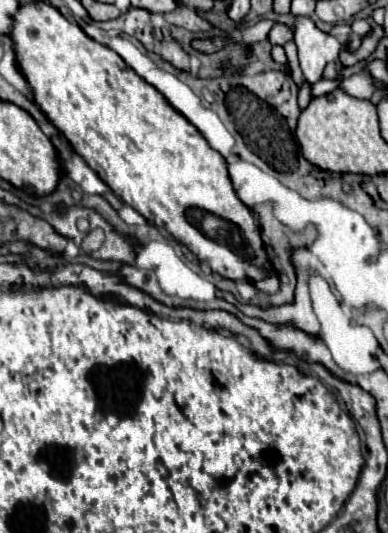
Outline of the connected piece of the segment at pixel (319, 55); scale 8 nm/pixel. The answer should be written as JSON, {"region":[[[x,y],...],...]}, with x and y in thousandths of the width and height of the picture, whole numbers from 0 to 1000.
{"region":[[[765,34],[760,83],[771,94],[771,120],[796,158],[812,158],[848,116],[874,109],[879,79],[812,53],[802,34]]]}

